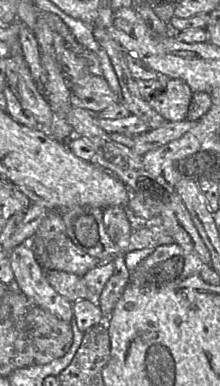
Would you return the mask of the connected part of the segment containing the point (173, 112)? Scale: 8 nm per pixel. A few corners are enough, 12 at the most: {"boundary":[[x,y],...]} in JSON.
{"boundary":[[165,79],[148,102],[166,121],[183,121],[193,91]]}

